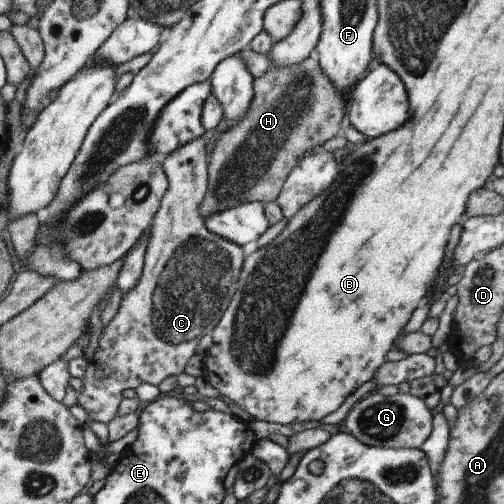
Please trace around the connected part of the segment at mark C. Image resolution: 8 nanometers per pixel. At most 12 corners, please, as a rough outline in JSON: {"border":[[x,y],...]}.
{"border":[[202,135],[160,160],[141,276],[83,372],[106,426],[123,390],[183,373],[243,252],[199,216]]}

